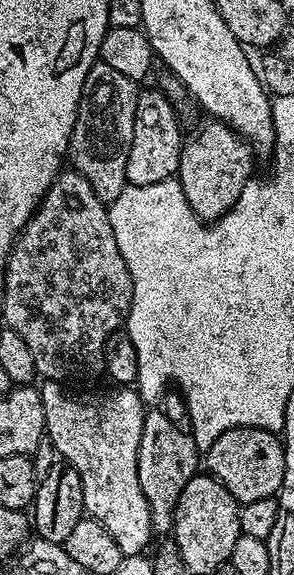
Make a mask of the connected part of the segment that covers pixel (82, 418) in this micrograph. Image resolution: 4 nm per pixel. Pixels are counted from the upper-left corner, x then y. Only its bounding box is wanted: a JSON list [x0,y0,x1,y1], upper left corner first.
[40,382,155,557]

